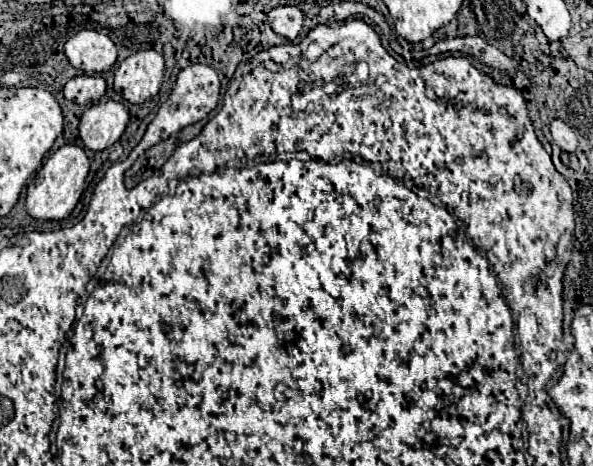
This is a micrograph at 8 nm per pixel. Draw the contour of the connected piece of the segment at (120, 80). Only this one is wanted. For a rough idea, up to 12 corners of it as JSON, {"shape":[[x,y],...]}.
{"shape":[[155,50],[125,58],[115,90],[131,104],[153,98],[165,62]]}

